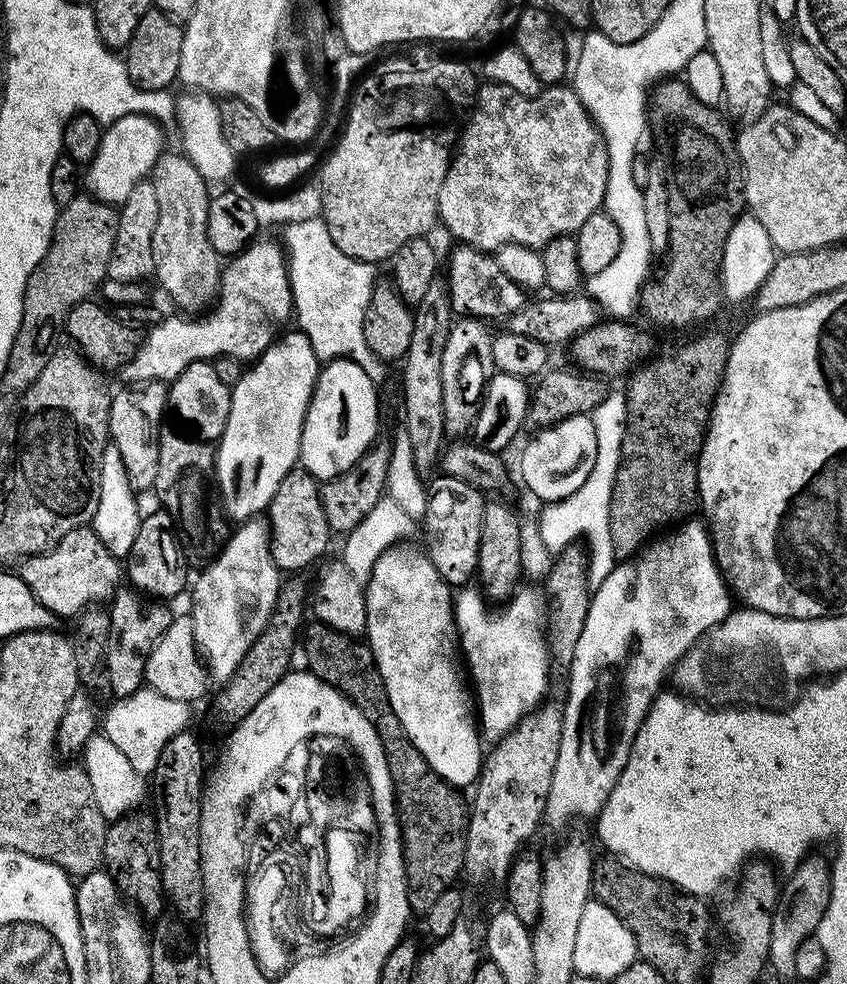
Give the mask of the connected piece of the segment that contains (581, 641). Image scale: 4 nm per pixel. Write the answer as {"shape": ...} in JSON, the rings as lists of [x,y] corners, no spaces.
{"shape":[[[681,523],[675,530],[664,534],[669,534],[669,536],[661,535],[659,538],[653,539],[635,558],[629,558],[617,563],[613,567],[612,572],[606,574],[604,581],[595,585],[594,591],[591,593],[588,601],[586,622],[582,626],[582,634],[578,634],[578,646],[574,646],[574,658],[566,668],[566,672],[568,672],[568,701],[562,704],[564,721],[562,722],[562,734],[560,735],[560,745],[558,746],[558,758],[554,766],[554,774],[550,782],[550,794],[548,795],[546,810],[544,811],[547,823],[552,823],[556,828],[566,827],[575,816],[589,816],[589,818],[599,816],[602,806],[610,798],[610,790],[614,790],[614,786],[630,758],[630,750],[634,746],[634,738],[638,734],[640,727],[643,726],[644,719],[648,716],[649,708],[652,707],[653,702],[655,702],[657,696],[662,691],[660,683],[669,679],[676,663],[699,642],[702,636],[705,636],[714,625],[720,624],[728,617],[730,611],[730,605],[728,605],[730,589],[724,583],[724,577],[721,576],[719,568],[716,567],[716,558],[712,555],[712,542],[707,527],[703,523],[692,523]]]}

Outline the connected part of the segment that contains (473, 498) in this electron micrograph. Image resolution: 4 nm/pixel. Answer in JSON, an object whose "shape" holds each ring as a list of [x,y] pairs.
{"shape":[[[441,475],[430,484],[428,501],[422,521],[423,551],[430,558],[434,570],[442,574],[449,586],[464,586],[477,575],[478,546],[482,534],[482,510],[485,497],[481,489],[453,476]]]}

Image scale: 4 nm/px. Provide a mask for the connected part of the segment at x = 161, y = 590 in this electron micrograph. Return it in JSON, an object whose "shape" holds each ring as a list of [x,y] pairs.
{"shape":[[[163,510],[155,511],[141,519],[137,538],[126,557],[126,580],[135,591],[149,598],[172,602],[184,587],[184,591],[189,587],[190,576],[188,580],[187,564],[189,561],[178,539],[176,523],[172,521],[170,514]]]}

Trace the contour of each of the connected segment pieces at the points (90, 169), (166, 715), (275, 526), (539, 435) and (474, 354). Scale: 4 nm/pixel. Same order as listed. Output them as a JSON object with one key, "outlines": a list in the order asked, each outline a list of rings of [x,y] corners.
{"outlines":[[[[129,114],[111,121],[104,128],[104,137],[98,146],[98,154],[86,168],[86,188],[97,200],[119,206],[130,198],[130,190],[151,173],[161,152],[165,151],[165,129],[150,116]]],[[[147,686],[129,696],[119,697],[115,703],[116,705],[105,716],[103,713],[103,735],[108,736],[110,742],[114,742],[114,746],[118,746],[118,750],[122,750],[122,754],[126,754],[126,759],[129,760],[130,766],[134,766],[134,770],[138,770],[141,774],[150,774],[158,762],[158,754],[162,754],[162,746],[166,746],[166,742],[170,742],[170,738],[174,738],[174,734],[185,731],[189,727],[190,705],[186,702],[178,702],[174,698],[166,698]]],[[[303,466],[291,468],[286,478],[282,478],[282,486],[278,486],[266,509],[266,519],[272,538],[272,557],[277,568],[285,573],[296,574],[299,568],[310,567],[328,548],[330,529],[326,514],[322,514],[320,484]]],[[[591,415],[566,418],[549,428],[539,429],[520,456],[520,476],[524,484],[543,502],[564,500],[590,478],[598,458],[596,422]]],[[[460,318],[453,323],[446,338],[446,350],[442,350],[442,414],[444,430],[449,437],[463,437],[460,435],[475,424],[484,391],[497,373],[492,353],[493,333],[488,332],[488,328],[483,320]]]]}

